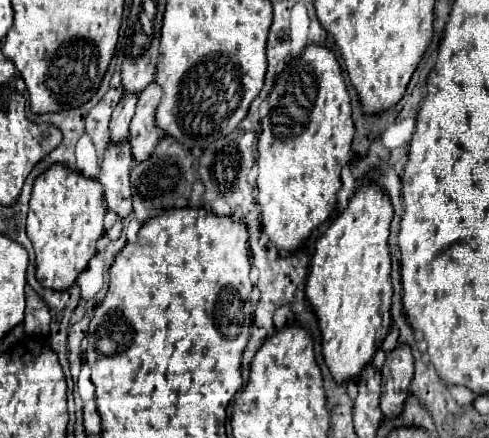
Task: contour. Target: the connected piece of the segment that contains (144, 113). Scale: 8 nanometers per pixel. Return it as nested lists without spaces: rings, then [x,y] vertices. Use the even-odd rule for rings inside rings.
[[[152,82],[138,96],[136,114],[130,124],[130,146],[132,146],[132,158],[136,162],[144,162],[146,158],[150,158],[156,144],[160,142],[160,130],[154,122],[154,110],[160,102],[160,94],[162,90],[158,88],[158,84]]]

